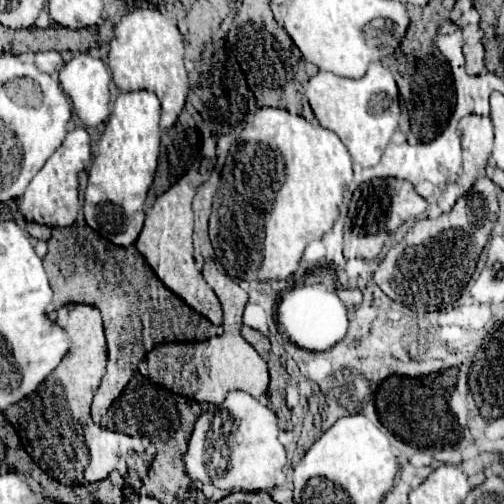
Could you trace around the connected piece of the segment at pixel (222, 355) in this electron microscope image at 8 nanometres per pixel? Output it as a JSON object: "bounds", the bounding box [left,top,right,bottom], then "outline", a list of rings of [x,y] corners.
{"bounds":[148,260,268,406],"outline":[[[206,260],[204,264],[204,280],[216,292],[222,310],[224,310],[224,334],[192,344],[160,344],[152,352],[148,352],[148,372],[154,384],[160,384],[184,398],[196,402],[210,402],[220,406],[228,392],[242,390],[254,398],[260,398],[268,392],[268,366],[262,356],[240,336],[242,328],[242,312],[248,302],[248,294],[232,282],[226,274],[220,274],[214,260]]]}

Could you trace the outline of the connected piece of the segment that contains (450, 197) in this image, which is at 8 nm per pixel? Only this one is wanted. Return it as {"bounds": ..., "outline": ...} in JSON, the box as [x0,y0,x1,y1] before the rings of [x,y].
{"bounds":[438,116,494,212],"outline":[[[464,116],[458,124],[458,132],[462,136],[462,152],[464,152],[464,174],[454,182],[438,198],[438,206],[442,212],[450,212],[454,202],[472,188],[472,184],[484,176],[484,166],[492,152],[494,134],[492,122],[484,116]]]}

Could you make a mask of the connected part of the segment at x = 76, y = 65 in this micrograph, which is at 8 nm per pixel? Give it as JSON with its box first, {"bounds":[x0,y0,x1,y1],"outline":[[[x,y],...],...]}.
{"bounds":[60,54,110,126],"outline":[[[76,54],[70,62],[66,62],[60,70],[60,86],[70,96],[74,110],[84,126],[100,126],[110,114],[110,74],[100,58],[90,54]]]}

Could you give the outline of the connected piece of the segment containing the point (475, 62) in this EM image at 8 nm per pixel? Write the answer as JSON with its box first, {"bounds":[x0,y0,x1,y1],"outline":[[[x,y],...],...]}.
{"bounds":[464,26,484,74],"outline":[[[464,26],[464,58],[468,74],[482,74],[484,68],[484,48],[482,48],[482,30],[478,26]]]}

